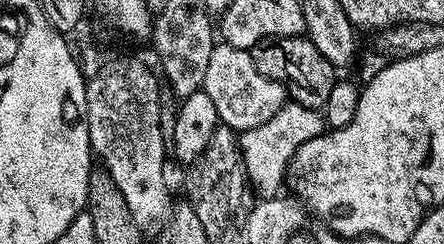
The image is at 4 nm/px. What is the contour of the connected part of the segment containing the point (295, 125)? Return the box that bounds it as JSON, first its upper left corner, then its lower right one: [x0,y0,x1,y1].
[239,103,325,201]

